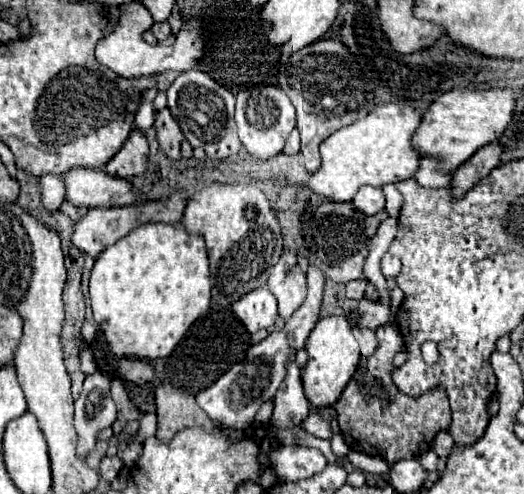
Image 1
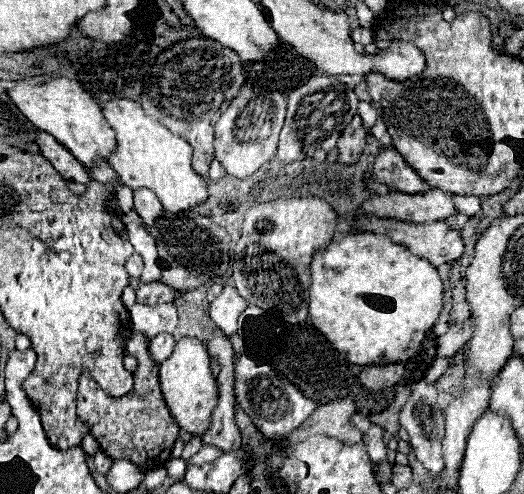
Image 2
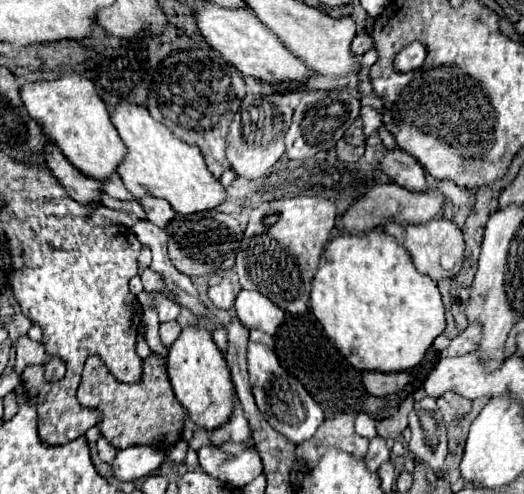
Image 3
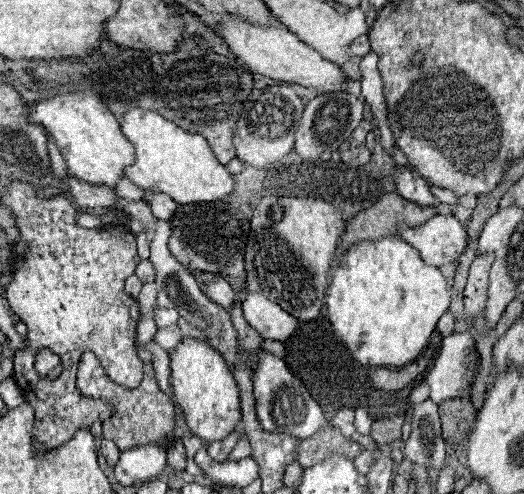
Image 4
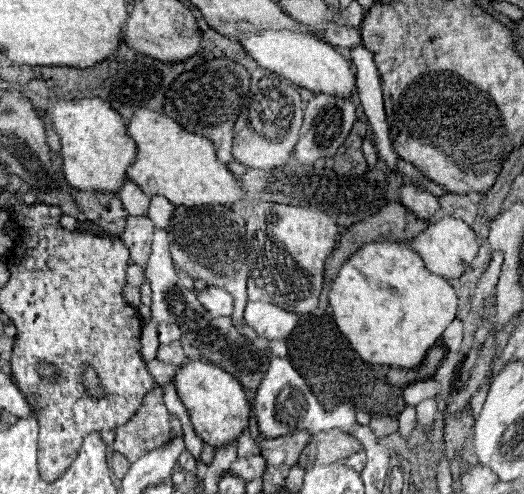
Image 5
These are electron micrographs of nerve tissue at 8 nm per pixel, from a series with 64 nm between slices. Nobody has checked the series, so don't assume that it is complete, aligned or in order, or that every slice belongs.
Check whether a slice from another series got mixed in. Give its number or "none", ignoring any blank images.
none

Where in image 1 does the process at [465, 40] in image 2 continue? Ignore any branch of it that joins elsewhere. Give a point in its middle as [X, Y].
[46, 99]

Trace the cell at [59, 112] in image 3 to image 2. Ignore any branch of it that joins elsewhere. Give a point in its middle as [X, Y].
[64, 109]

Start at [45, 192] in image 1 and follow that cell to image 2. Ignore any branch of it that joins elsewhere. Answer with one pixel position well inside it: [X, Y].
[471, 205]

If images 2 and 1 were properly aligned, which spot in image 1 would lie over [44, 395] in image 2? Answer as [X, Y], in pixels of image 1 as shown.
[485, 395]

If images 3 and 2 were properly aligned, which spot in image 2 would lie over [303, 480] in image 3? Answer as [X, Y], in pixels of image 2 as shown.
[288, 471]

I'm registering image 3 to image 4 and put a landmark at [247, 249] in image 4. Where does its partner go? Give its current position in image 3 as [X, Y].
[242, 254]

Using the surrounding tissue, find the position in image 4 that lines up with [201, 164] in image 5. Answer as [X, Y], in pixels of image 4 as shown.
[206, 167]

